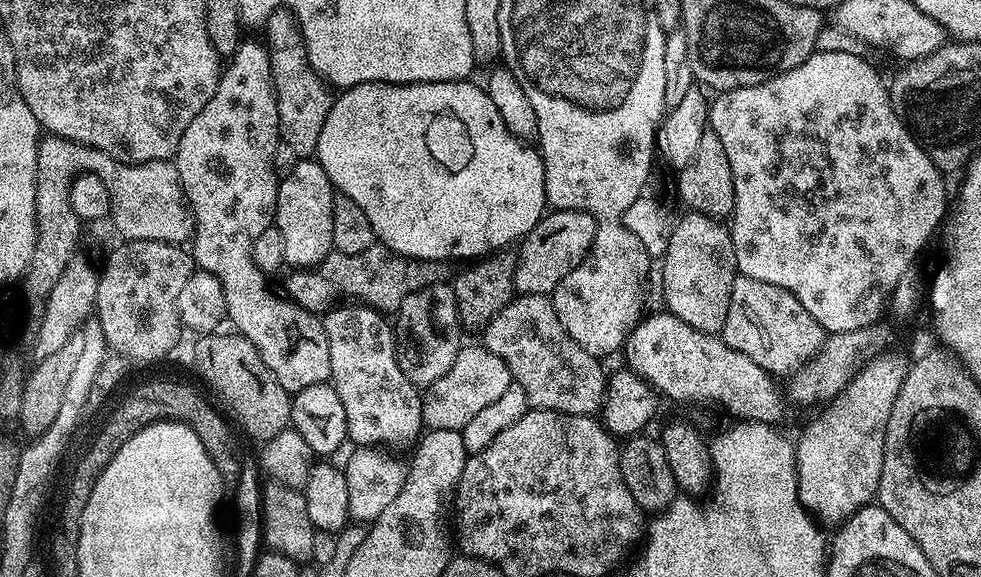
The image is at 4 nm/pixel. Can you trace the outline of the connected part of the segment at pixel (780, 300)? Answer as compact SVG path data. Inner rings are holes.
M737 275L722 338L731 348L746 354L746 358L754 358L762 370L781 378L795 374L811 363L819 355L826 333L814 318L810 318L810 314L806 314L806 306L802 306L790 290L770 286L770 282L758 282L758 278Z

